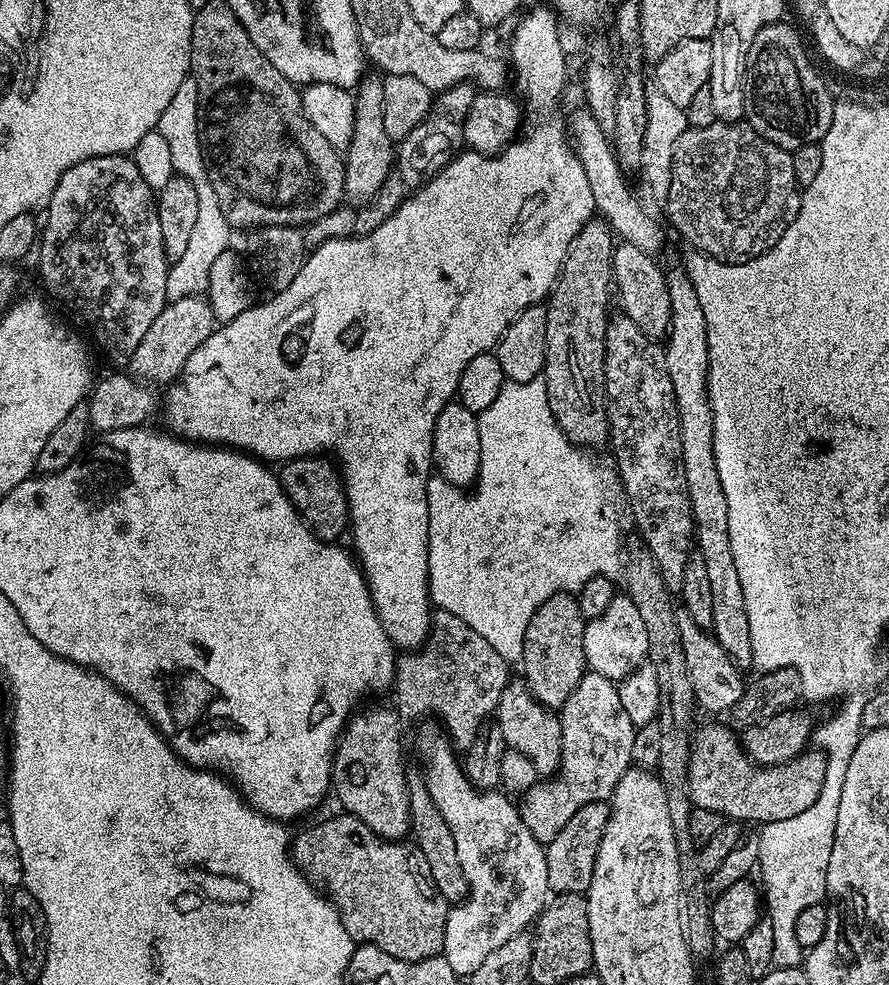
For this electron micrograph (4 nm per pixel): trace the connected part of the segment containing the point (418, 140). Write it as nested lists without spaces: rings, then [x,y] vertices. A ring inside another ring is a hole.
[[[455,84],[453,88],[447,88],[445,92],[439,93],[433,99],[432,108],[426,114],[426,118],[418,126],[414,126],[414,130],[410,130],[410,134],[406,134],[406,138],[399,141],[396,148],[395,171],[400,172],[400,180],[408,187],[408,190],[423,188],[426,182],[430,182],[436,177],[443,168],[452,161],[453,156],[461,151],[464,144],[464,119],[470,110],[470,106],[476,97],[477,88],[473,84]]]

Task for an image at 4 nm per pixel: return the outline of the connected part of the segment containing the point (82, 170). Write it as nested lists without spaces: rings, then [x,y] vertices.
[[[121,154],[119,156],[95,156],[86,158],[86,162],[78,162],[78,166],[70,166],[58,178],[58,186],[54,186],[54,194],[50,198],[46,209],[44,222],[42,220],[42,239],[38,244],[40,252],[40,280],[44,283],[44,288],[60,304],[65,304],[78,319],[84,323],[84,328],[96,339],[96,344],[112,360],[131,361],[134,350],[138,350],[138,342],[142,342],[142,337],[146,330],[150,330],[150,325],[158,314],[162,314],[164,305],[168,303],[166,294],[166,278],[170,267],[170,257],[166,251],[166,226],[158,222],[156,213],[157,193],[138,174],[138,166],[131,155]]]

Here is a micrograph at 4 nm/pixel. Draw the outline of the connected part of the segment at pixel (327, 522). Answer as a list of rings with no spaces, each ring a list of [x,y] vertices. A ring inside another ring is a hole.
[[[324,454],[300,456],[296,460],[281,463],[278,468],[280,485],[290,498],[294,510],[304,519],[304,524],[320,540],[339,541],[340,535],[350,528],[348,499],[344,489],[344,478],[335,459]]]

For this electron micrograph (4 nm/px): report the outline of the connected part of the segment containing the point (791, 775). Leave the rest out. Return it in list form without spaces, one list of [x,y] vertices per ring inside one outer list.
[[[704,724],[699,728],[700,725],[691,737],[692,749],[688,759],[688,796],[692,800],[693,808],[714,810],[719,816],[732,822],[757,820],[757,825],[763,826],[802,814],[802,810],[814,806],[814,802],[820,797],[828,762],[819,751],[806,750],[796,759],[787,760],[784,764],[757,766],[748,759],[737,733],[735,736],[730,729],[723,728],[720,724]]]

